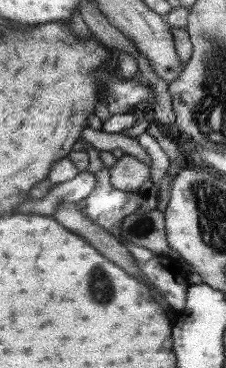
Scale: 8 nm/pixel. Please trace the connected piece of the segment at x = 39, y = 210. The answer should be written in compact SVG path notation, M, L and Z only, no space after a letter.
M79 172L69 181L54 186L48 194L39 200L31 200L19 204L19 211L37 215L54 215L61 203L78 203L89 197L97 187L97 175L91 172Z

